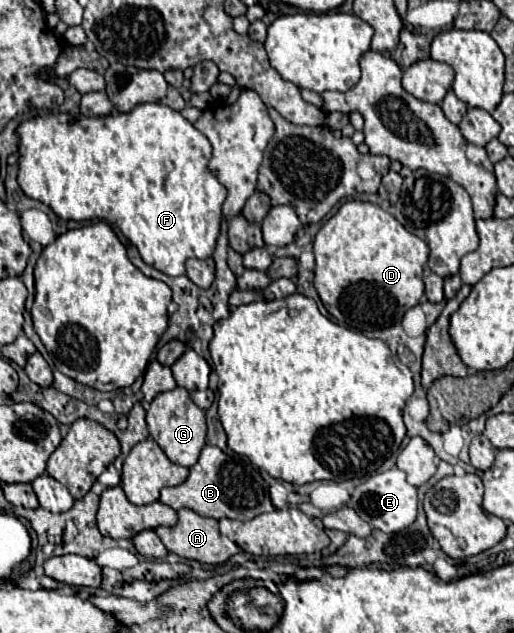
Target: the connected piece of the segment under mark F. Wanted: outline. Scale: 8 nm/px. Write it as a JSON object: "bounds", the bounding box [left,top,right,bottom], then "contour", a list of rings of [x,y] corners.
{"bounds":[19,104,227,276],"contour":[[[139,104],[137,108],[133,108],[129,114],[121,114],[121,112],[113,112],[105,118],[89,118],[89,116],[71,116],[71,114],[49,114],[49,116],[39,116],[39,118],[31,118],[25,120],[19,130],[19,152],[21,152],[21,160],[19,160],[19,186],[21,190],[35,200],[41,200],[45,206],[49,206],[59,218],[63,220],[105,220],[113,226],[117,226],[127,238],[129,242],[139,250],[141,258],[145,264],[161,270],[167,276],[181,276],[185,274],[185,260],[189,258],[199,258],[205,260],[213,254],[215,250],[215,242],[221,230],[221,206],[225,202],[227,190],[225,186],[217,180],[217,176],[209,170],[209,158],[211,158],[211,142],[207,140],[205,134],[201,134],[189,120],[185,120],[177,110],[165,106],[165,104]]]}

